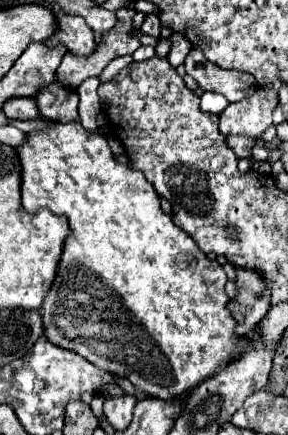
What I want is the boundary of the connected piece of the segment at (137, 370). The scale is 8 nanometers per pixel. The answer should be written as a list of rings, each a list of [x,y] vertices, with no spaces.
[[[56,121],[56,123],[50,123],[50,127],[46,127],[46,129],[28,133],[26,139],[28,141],[24,141],[20,147],[16,147],[16,153],[22,161],[22,207],[30,213],[34,213],[36,209],[48,207],[56,215],[66,215],[68,227],[70,227],[70,235],[64,241],[64,249],[62,249],[62,255],[60,255],[56,277],[54,277],[54,281],[52,281],[52,285],[46,293],[44,303],[42,303],[44,337],[48,337],[52,345],[58,345],[62,349],[70,349],[70,351],[78,353],[80,357],[86,357],[86,361],[94,363],[96,367],[100,367],[104,371],[110,371],[110,373],[116,373],[120,377],[126,377],[134,387],[138,387],[146,395],[158,397],[158,399],[174,399],[174,397],[182,395],[184,391],[196,387],[204,379],[216,375],[238,353],[242,353],[244,349],[250,347],[248,337],[242,339],[234,333],[236,321],[230,315],[230,311],[226,309],[228,295],[224,293],[224,285],[226,285],[228,277],[222,271],[220,263],[216,259],[210,261],[200,251],[200,247],[182,229],[178,229],[172,223],[172,219],[160,209],[160,197],[156,195],[154,187],[146,181],[146,177],[140,171],[126,171],[126,165],[120,165],[114,159],[104,135],[86,131],[80,125],[80,121],[72,121],[72,123],[58,123]]]

